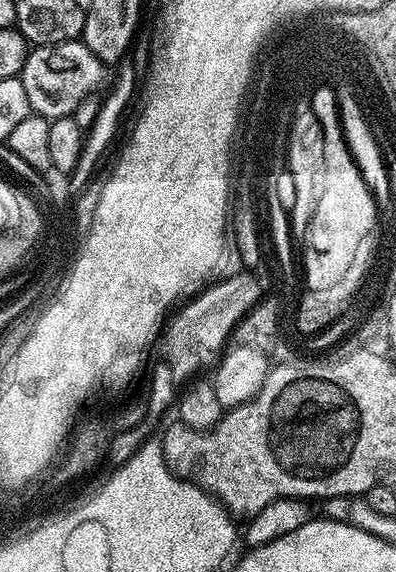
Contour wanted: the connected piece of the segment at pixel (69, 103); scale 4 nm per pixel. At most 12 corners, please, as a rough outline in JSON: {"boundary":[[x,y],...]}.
{"boundary":[[80,39],[27,52],[20,76],[30,108],[71,116],[95,90],[78,73]]}

